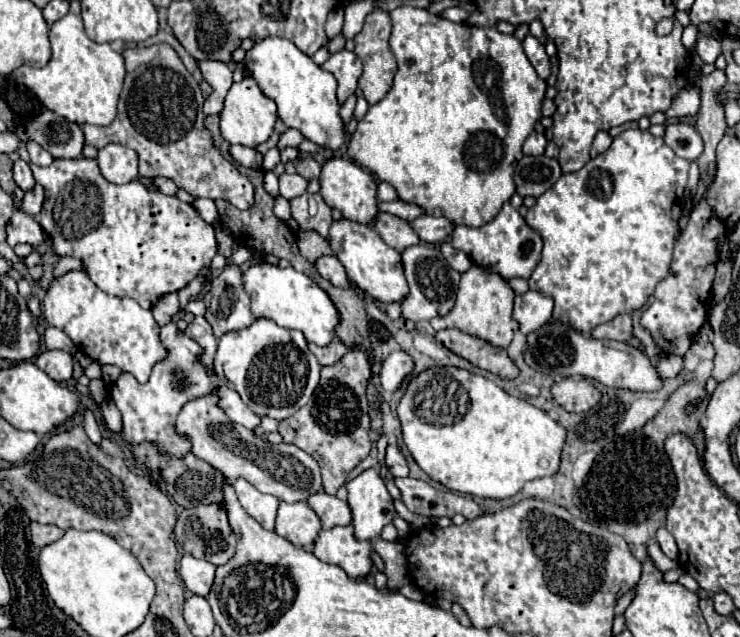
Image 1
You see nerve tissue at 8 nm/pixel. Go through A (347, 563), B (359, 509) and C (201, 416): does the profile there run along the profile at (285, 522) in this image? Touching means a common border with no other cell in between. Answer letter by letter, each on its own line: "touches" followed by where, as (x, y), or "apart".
A: touches (315, 539)
B: apart
C: touches (293, 501)

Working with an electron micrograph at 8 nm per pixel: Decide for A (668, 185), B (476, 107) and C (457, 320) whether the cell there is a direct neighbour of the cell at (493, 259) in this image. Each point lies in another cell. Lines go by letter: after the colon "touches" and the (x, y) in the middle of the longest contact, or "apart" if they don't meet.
A: touches (541, 242)
B: touches (485, 223)
C: touches (492, 270)

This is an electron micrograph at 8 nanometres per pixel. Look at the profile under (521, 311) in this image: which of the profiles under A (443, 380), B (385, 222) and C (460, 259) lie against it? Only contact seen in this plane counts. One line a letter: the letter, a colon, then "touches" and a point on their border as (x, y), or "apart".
A: apart
B: apart
C: apart

